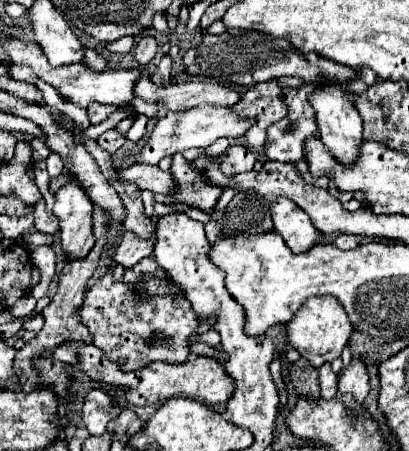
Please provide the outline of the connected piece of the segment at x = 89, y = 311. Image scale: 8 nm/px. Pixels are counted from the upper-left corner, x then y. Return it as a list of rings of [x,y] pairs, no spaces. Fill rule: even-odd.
[[[151,257],[139,261],[135,267],[127,269],[125,279],[121,283],[113,281],[113,275],[111,275],[113,267],[115,267],[115,263],[99,279],[99,283],[95,283],[85,293],[85,303],[79,309],[83,325],[87,325],[89,333],[93,335],[93,343],[99,349],[105,351],[105,355],[107,355],[109,361],[119,363],[121,369],[137,369],[137,367],[145,367],[145,365],[149,365],[153,361],[165,361],[165,363],[183,363],[183,361],[187,361],[189,359],[189,339],[187,337],[193,335],[195,325],[197,325],[197,315],[191,309],[189,301],[183,295],[165,295],[165,297],[151,297],[151,295],[147,295],[143,281],[139,281],[139,275],[141,273],[151,273],[157,279],[161,275],[165,275],[165,271]]]

